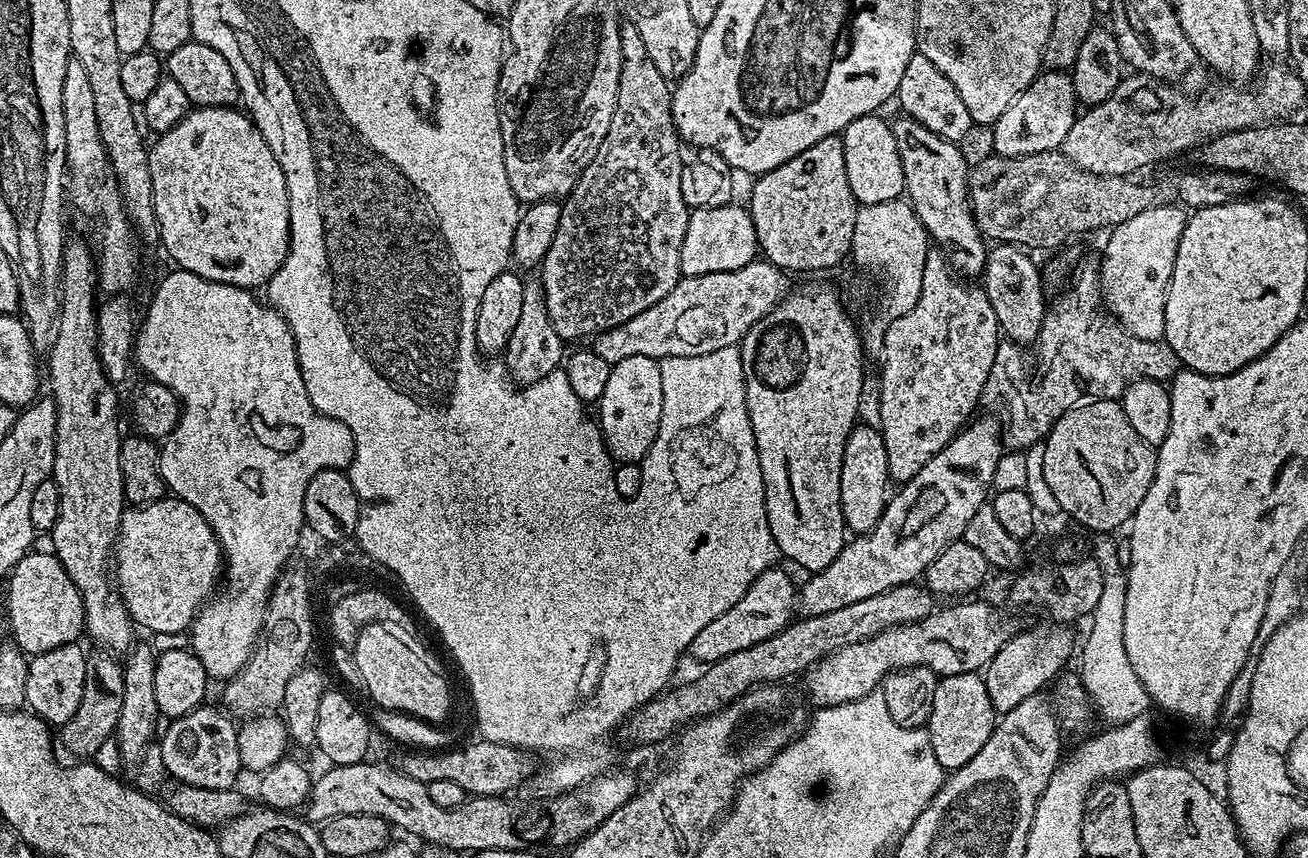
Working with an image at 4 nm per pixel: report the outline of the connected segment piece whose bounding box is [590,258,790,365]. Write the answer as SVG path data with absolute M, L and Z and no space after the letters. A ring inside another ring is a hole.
M763 258L750 261L738 270L722 270L714 274L681 275L679 282L650 310L634 314L630 322L599 332L590 348L608 364L622 358L645 356L661 361L666 358L686 358L710 354L714 350L739 345L740 340L771 308L789 295L789 277Z

